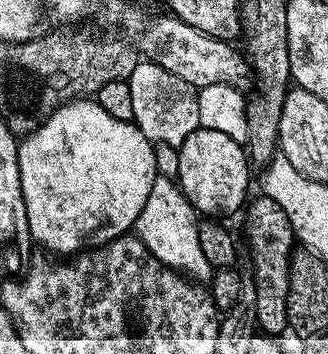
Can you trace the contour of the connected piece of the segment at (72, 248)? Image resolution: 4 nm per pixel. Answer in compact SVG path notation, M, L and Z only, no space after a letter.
M91 98L82 100L70 100L67 104L62 104L56 112L44 119L35 132L30 132L27 136L18 141L19 145L19 174L21 176L21 194L25 198L25 214L29 218L29 230L31 239L36 245L48 248L51 252L56 252L56 257L71 258L80 250L94 250L103 247L111 240L119 236L128 235L134 229L137 218L141 210L145 210L145 202L149 198L149 190L153 190L153 182L157 175L157 163L154 162L155 145L141 130L129 120L118 120L113 118L113 114L108 114L101 110L101 106Z

